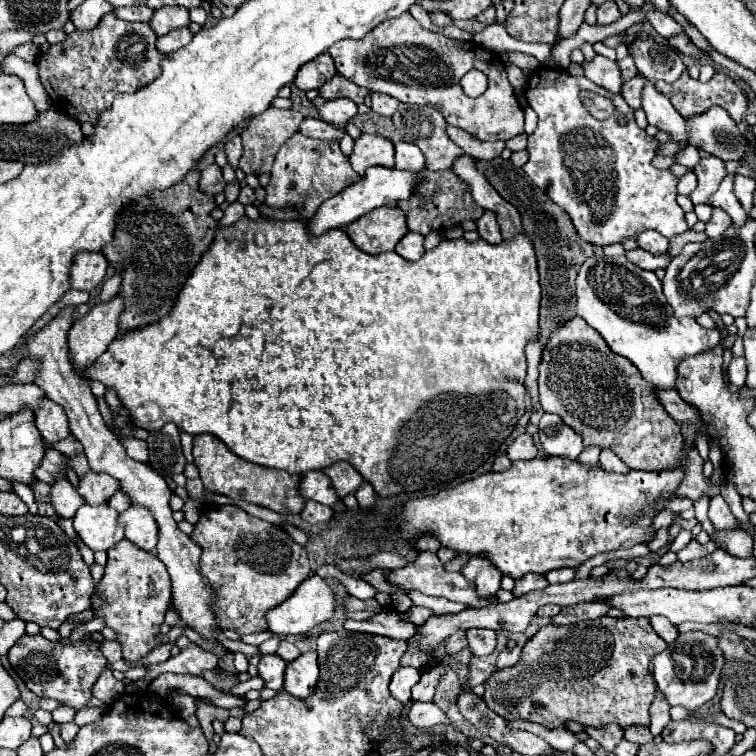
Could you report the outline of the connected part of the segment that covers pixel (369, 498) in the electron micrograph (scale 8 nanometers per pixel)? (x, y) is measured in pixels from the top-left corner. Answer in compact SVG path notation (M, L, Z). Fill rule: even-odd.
M364 481L364 483L360 485L360 489L356 491L356 499L358 499L360 507L364 507L364 509L372 507L374 497L376 497L376 495L374 495L374 487L372 487L368 481Z

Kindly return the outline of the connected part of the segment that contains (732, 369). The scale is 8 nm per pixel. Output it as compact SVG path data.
M735 357L732 359L728 366L727 376L732 385L739 388L744 386L747 376L747 367L744 357Z

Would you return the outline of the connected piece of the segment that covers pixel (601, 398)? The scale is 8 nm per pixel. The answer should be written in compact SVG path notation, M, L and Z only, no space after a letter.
M574 317L566 325L558 327L548 341L548 347L542 353L540 361L540 405L546 413L558 413L562 421L572 427L584 441L584 447L600 447L612 449L630 469L642 471L670 471L670 469L684 469L684 479L680 489L676 489L676 497L686 497L696 501L700 495L708 493L714 495L714 487L710 487L708 479L702 473L704 459L700 457L698 449L686 445L686 439L680 431L680 425L664 411L660 401L656 399L652 385L646 383L640 371L628 359L620 359L620 355L612 355L604 339L600 339L598 331L592 331L584 319Z

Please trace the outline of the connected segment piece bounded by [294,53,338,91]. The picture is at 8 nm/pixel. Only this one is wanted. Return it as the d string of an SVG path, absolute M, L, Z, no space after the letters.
M324 53L324 55L320 55L320 59L316 59L316 63L310 61L304 67L300 67L294 83L302 91L310 91L310 89L318 89L326 81L330 81L336 73L338 71L336 71L336 65L332 63L332 57L328 53Z

